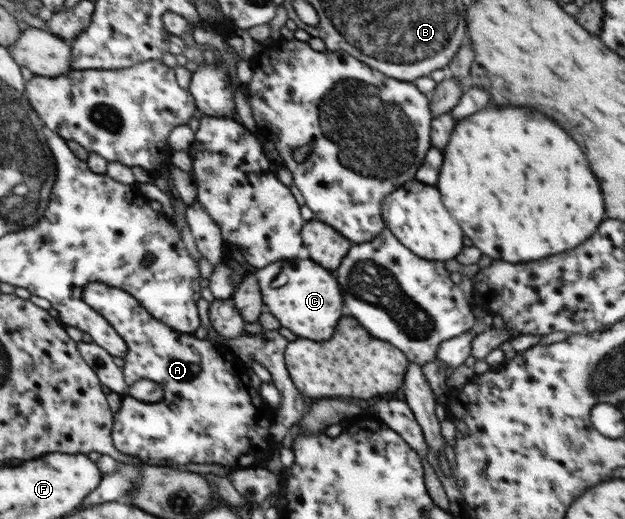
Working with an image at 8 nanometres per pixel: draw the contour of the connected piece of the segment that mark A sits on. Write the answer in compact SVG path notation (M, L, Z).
M93 282L85 288L84 298L102 317L109 321L110 325L114 327L121 334L121 337L129 345L129 353L123 358L124 366L122 367L125 382L131 386L136 381L146 378L150 381L156 381L162 385L164 389L164 395L162 400L158 402L144 402L135 399L129 394L122 395L121 408L117 411L117 423L113 428L114 446L117 451L128 456L134 456L134 458L140 458L143 462L143 466L158 466L158 467L170 467L172 464L180 464L180 466L188 463L195 464L210 464L218 465L229 471L255 469L261 468L261 464L268 462L270 456L273 455L273 450L280 444L271 435L271 428L275 425L276 411L275 407L269 407L262 395L254 388L254 373L251 373L251 368L248 364L243 363L238 356L233 355L230 349L226 347L226 344L219 344L214 337L210 337L206 340L200 340L193 333L180 333L170 328L170 326L164 324L164 322L154 318L146 308L142 307L141 302L133 296L133 294L126 293L126 290L115 288L114 286L106 285L100 282Z

